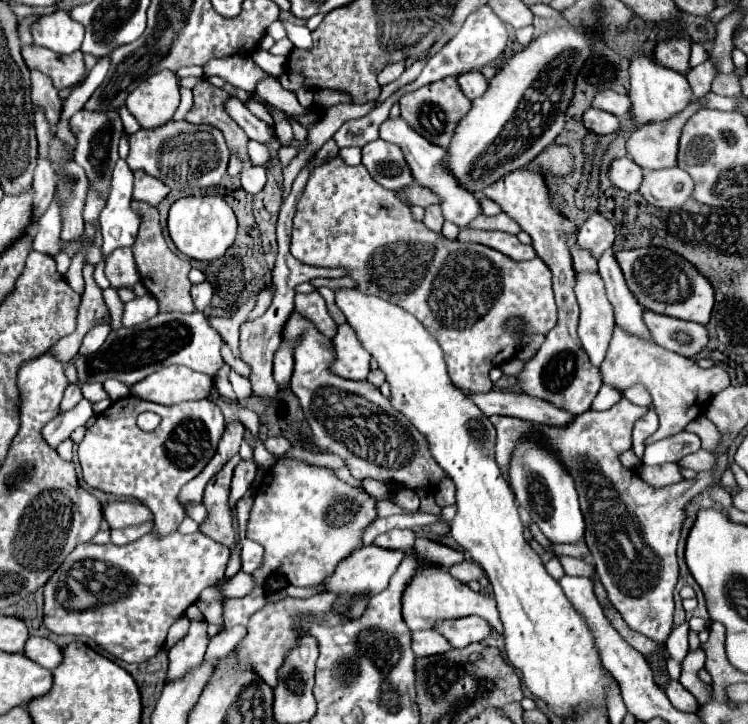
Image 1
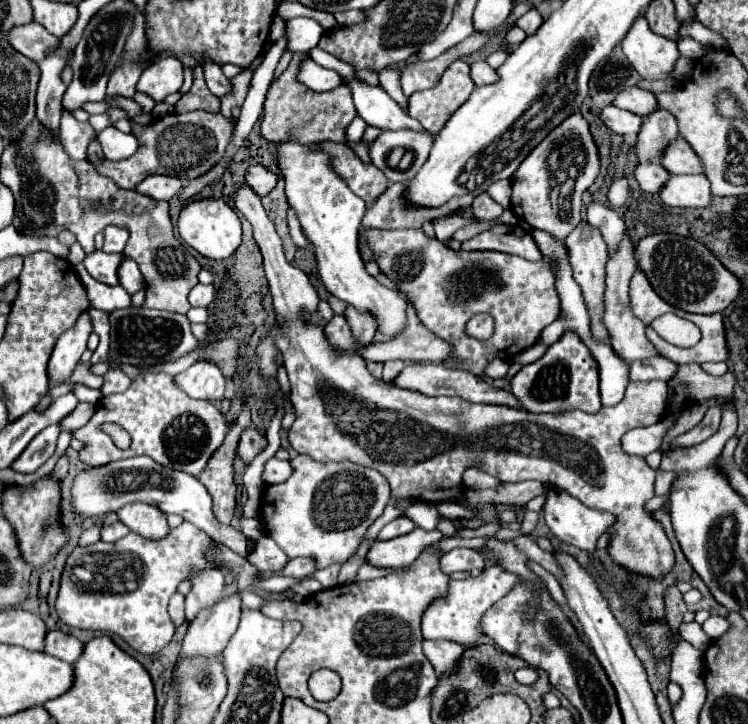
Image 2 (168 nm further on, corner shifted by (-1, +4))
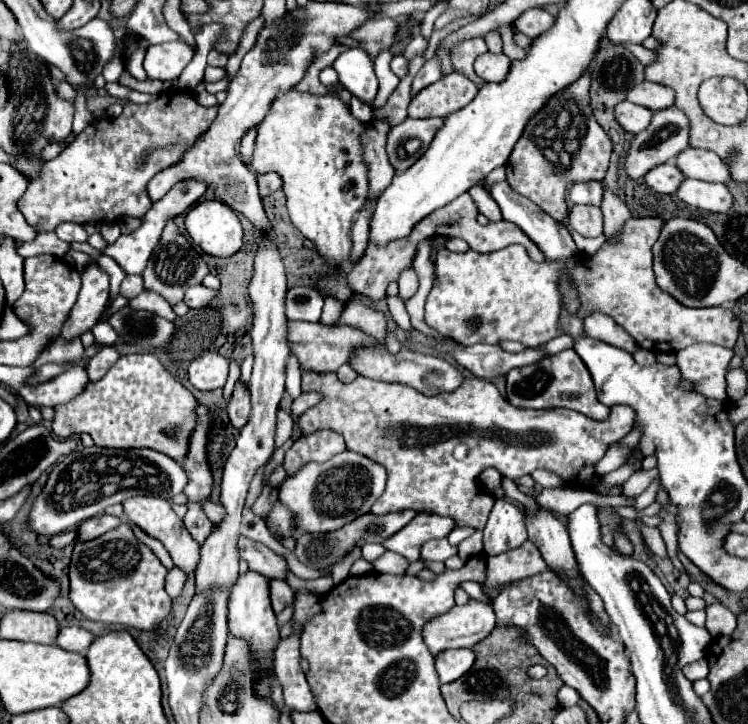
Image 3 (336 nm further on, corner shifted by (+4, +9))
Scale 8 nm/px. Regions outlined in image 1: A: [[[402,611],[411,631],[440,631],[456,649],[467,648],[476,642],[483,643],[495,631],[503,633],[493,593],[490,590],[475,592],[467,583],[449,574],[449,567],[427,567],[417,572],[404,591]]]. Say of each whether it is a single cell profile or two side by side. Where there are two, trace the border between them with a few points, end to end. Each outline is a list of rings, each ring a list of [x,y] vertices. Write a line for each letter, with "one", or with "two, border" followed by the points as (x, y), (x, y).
A: two, border (434, 628), (441, 620), (474, 614), (484, 618), (495, 630)

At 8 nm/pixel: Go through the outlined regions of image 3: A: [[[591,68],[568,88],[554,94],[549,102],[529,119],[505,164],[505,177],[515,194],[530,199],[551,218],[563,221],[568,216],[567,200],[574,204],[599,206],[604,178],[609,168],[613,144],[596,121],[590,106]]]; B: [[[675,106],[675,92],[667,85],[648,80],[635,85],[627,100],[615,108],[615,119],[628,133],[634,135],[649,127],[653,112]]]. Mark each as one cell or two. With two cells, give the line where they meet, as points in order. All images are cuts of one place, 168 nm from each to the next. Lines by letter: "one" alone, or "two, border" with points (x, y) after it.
A: two, border (602, 181), (588, 179), (574, 182), (566, 192), (567, 199)
B: two, border (627, 100), (646, 106), (653, 111)

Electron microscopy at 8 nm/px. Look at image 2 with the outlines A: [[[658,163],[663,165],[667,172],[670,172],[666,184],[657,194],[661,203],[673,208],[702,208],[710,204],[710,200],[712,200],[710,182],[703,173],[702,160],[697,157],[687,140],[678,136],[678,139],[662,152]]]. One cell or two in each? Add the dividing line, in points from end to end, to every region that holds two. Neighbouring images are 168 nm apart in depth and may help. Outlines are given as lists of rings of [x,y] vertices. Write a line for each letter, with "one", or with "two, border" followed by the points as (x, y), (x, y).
A: two, border (702, 173), (686, 173), (670, 174)

